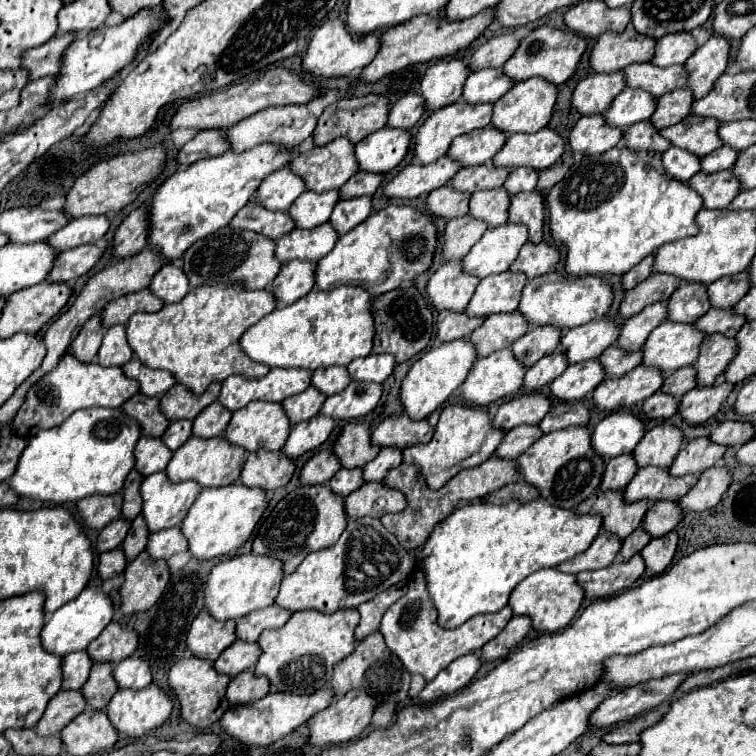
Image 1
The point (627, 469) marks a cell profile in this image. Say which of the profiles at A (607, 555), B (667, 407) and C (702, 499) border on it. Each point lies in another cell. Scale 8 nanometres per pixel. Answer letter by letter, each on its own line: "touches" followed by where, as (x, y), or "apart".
A: apart
B: apart
C: apart

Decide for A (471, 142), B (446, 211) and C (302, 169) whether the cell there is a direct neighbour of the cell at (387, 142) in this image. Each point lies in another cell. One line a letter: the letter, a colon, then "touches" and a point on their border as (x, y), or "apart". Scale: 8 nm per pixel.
A: apart
B: apart
C: touches (354, 157)

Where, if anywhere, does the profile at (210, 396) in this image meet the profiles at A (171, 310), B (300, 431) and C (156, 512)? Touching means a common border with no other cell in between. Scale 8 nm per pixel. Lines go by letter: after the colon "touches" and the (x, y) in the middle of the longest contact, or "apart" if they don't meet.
A: touches (192, 392)
B: apart
C: apart

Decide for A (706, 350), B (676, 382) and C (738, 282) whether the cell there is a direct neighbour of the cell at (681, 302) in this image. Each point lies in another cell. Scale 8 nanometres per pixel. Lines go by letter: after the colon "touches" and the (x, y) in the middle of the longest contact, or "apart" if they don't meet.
A: apart
B: apart
C: touches (708, 298)

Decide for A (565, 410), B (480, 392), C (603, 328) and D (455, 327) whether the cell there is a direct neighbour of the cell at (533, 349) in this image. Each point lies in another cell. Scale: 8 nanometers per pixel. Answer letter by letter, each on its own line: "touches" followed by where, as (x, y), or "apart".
A: apart
B: touches (516, 358)
C: touches (559, 339)
D: apart

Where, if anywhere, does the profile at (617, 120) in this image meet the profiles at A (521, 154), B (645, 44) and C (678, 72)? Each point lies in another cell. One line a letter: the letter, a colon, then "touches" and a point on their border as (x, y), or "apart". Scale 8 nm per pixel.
A: apart
B: apart
C: touches (642, 89)

